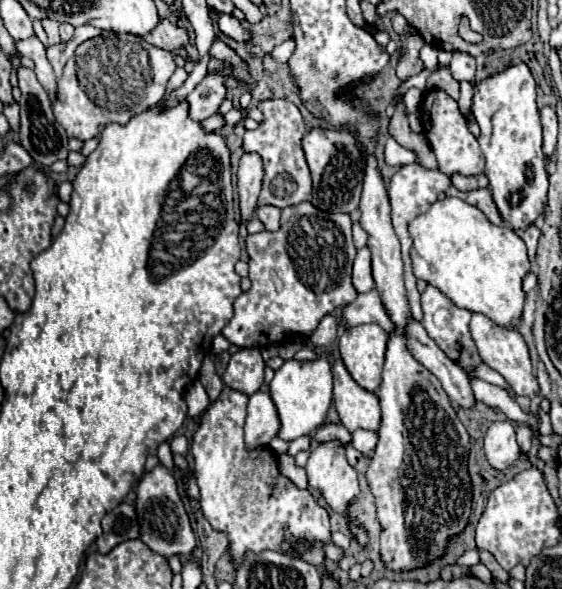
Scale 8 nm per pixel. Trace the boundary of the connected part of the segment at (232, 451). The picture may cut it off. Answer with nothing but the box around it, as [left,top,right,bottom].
[190,387,344,565]

